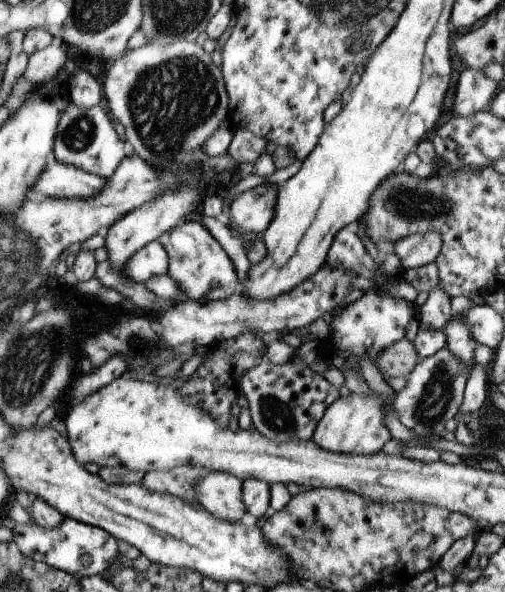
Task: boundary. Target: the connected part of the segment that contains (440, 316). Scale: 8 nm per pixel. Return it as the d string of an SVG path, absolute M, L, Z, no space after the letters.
M439 285L428 293L427 300L420 306L420 326L432 328L433 330L446 331L447 322L450 321L451 297L439 287Z

